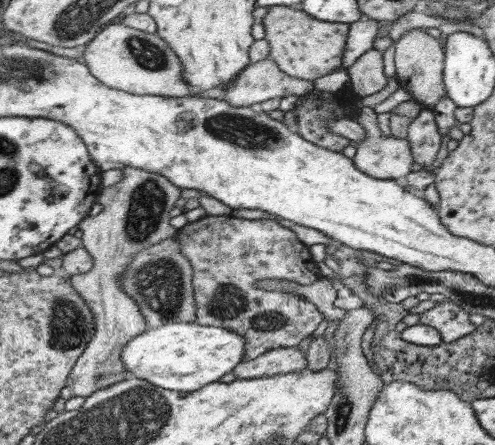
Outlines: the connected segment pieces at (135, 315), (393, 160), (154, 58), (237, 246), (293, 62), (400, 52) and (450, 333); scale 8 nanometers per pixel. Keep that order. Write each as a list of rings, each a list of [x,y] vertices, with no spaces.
[[[125,166],[125,177],[121,183],[111,187],[103,186],[101,196],[97,199],[97,203],[102,206],[101,212],[93,217],[85,217],[79,224],[83,232],[81,246],[91,253],[95,264],[89,272],[71,275],[70,278],[75,280],[73,287],[95,313],[96,332],[73,367],[71,378],[61,393],[62,398],[87,398],[101,389],[135,377],[125,366],[125,346],[150,327],[137,300],[125,292],[121,277],[125,275],[129,263],[133,263],[137,252],[145,251],[153,244],[177,234],[177,230],[171,226],[171,210],[179,198],[181,188],[169,178],[142,168]]]
[[[361,106],[352,119],[365,129],[365,138],[361,142],[357,142],[355,154],[352,158],[356,168],[377,180],[401,181],[409,173],[409,167],[411,167],[411,162],[413,162],[407,138],[383,135],[377,128],[375,112],[373,112],[371,107]]]
[[[116,21],[100,31],[86,46],[83,56],[94,76],[110,88],[135,95],[183,97],[191,94],[181,57],[158,32],[145,32]]]
[[[206,214],[203,218],[188,223],[181,228],[183,255],[193,263],[194,296],[197,300],[197,320],[201,326],[229,328],[239,332],[247,340],[248,350],[244,362],[255,360],[265,352],[281,347],[293,348],[309,337],[321,322],[319,310],[313,308],[309,300],[297,292],[280,292],[263,290],[257,286],[261,280],[287,280],[307,286],[315,281],[315,264],[309,256],[311,247],[303,244],[297,234],[275,220],[268,218],[245,219],[230,215],[213,216]]]
[[[269,7],[262,24],[271,44],[270,58],[286,74],[313,82],[319,76],[342,69],[348,24],[317,20],[308,12],[290,7]]]
[[[419,29],[403,32],[393,44],[395,63],[395,76],[399,88],[404,88],[412,93],[413,100],[418,104],[435,106],[441,97],[445,97],[442,69],[444,66],[443,49],[440,42],[433,36]]]
[[[450,300],[441,301],[431,309],[419,313],[417,324],[435,328],[440,334],[443,343],[450,343],[468,335],[476,326],[467,319],[466,313],[459,305]]]

